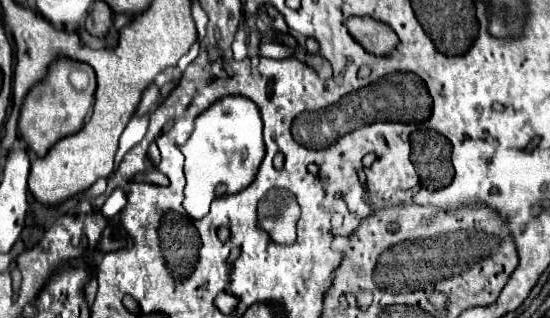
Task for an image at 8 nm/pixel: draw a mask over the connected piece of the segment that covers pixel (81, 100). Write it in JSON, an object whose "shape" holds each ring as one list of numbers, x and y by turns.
{"shape":[[59,58,55,64,51,64,47,78,43,82,39,82,25,98,23,106,21,106,21,114,19,114,19,122,17,122,17,132,19,138,23,138,27,142,27,148,33,150,39,158,45,156,49,152,49,148,59,142,65,136,71,136,75,132,79,132,85,124,87,114,91,112,91,106,95,102,93,94,95,94,95,74,89,72,89,84,85,90,75,90,73,84,69,82,69,72,75,66,83,66,75,60,67,60,67,58]]}

